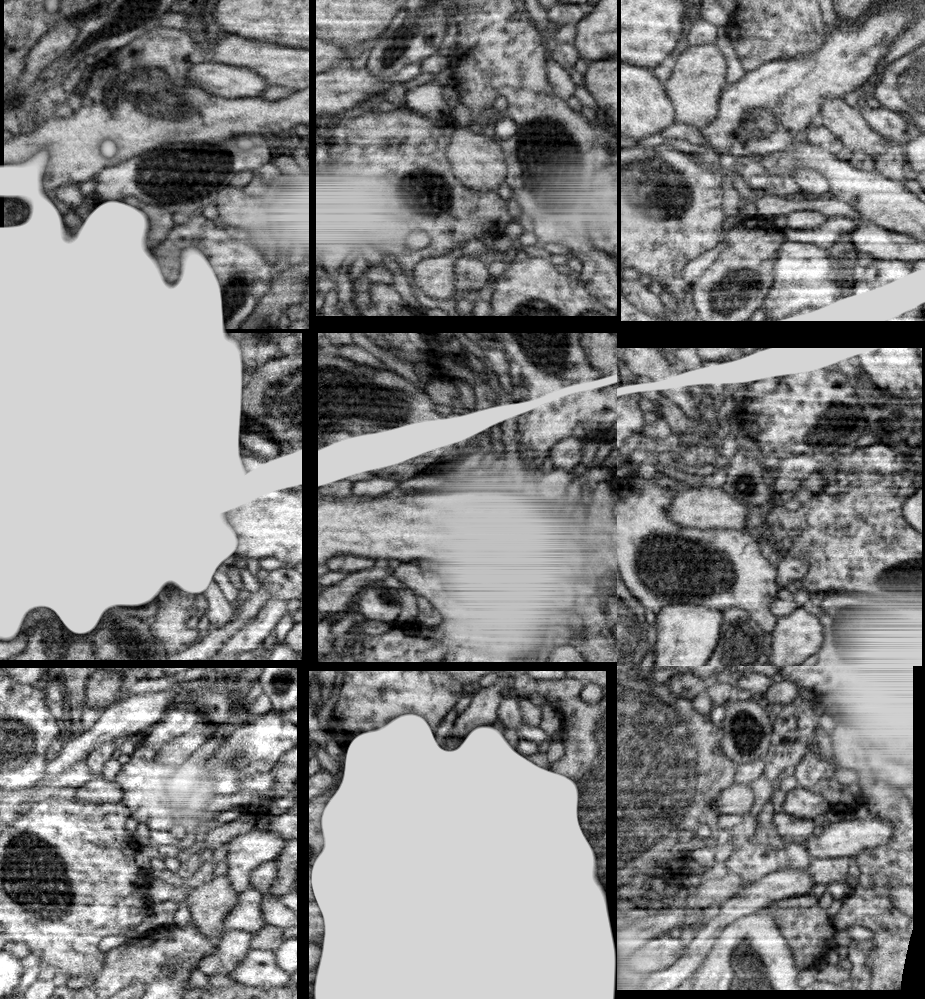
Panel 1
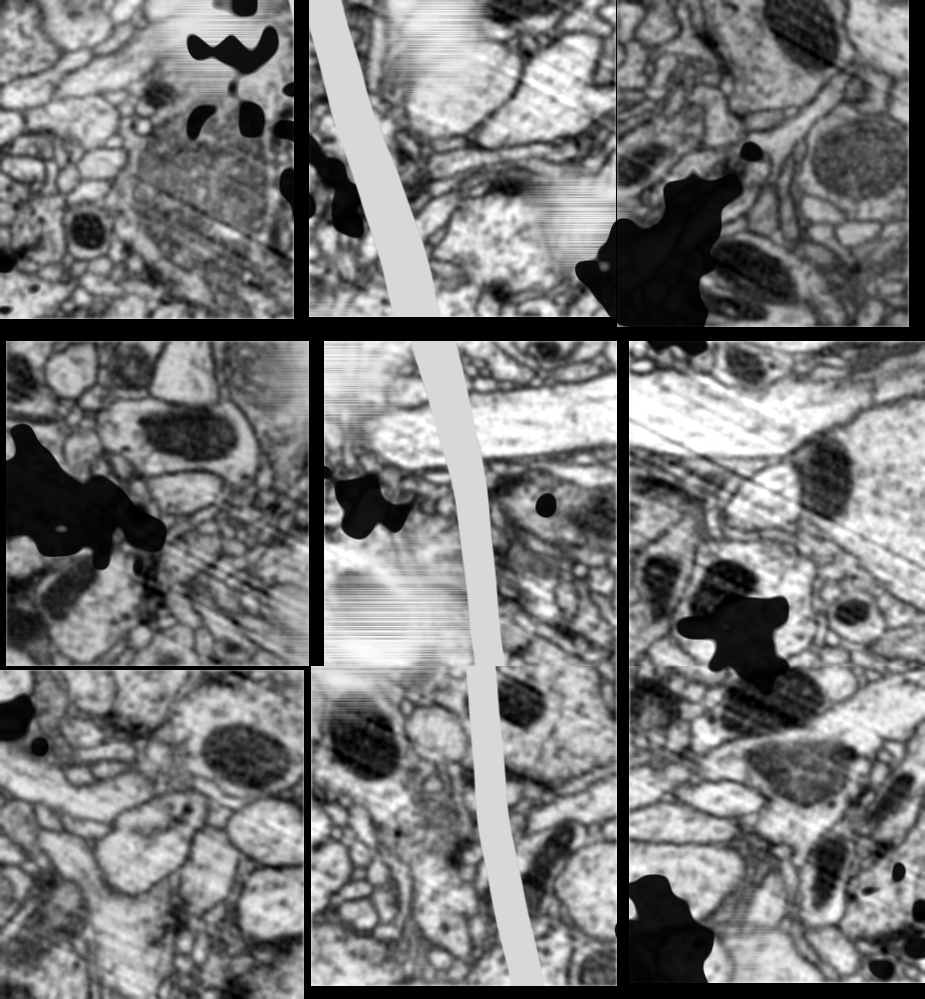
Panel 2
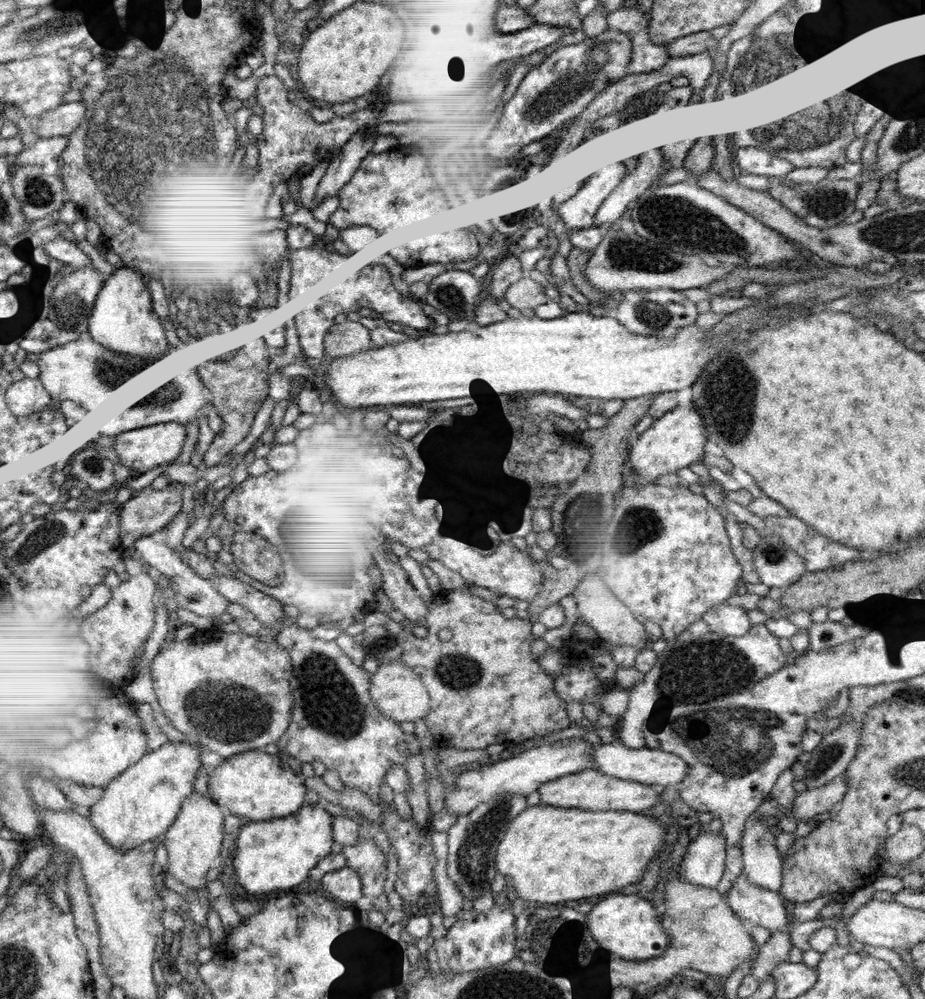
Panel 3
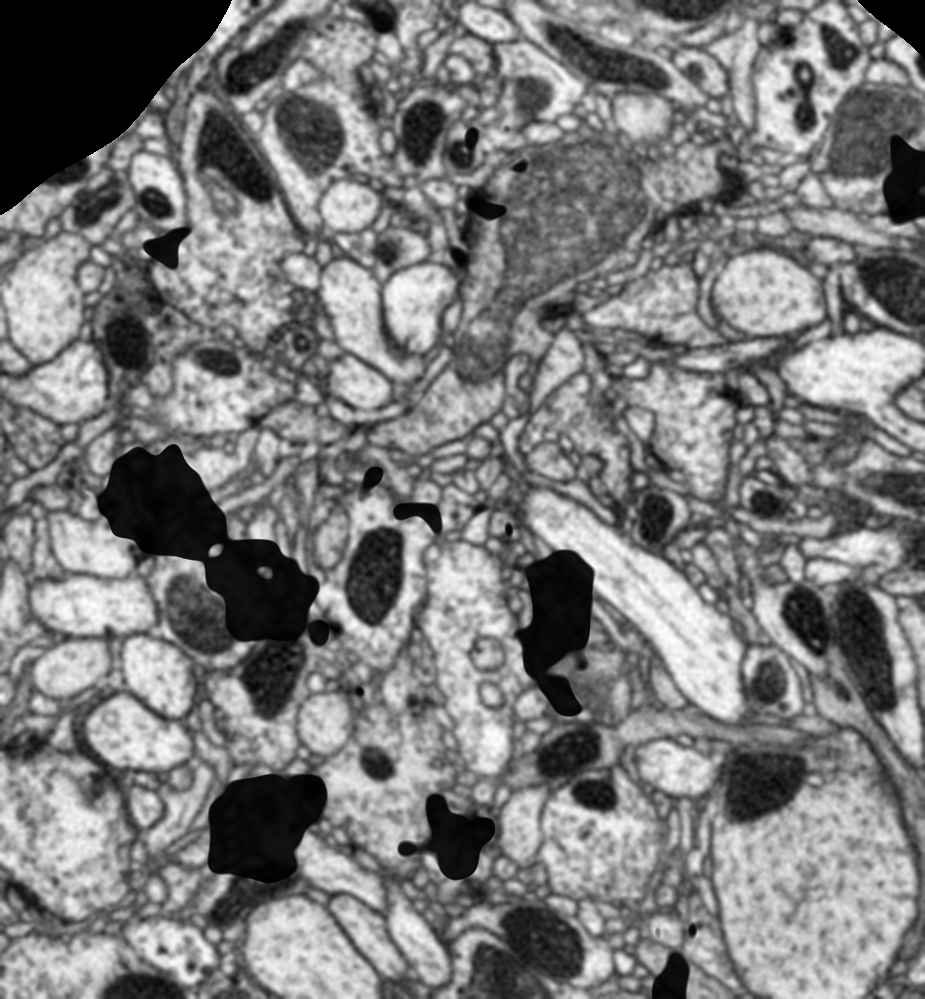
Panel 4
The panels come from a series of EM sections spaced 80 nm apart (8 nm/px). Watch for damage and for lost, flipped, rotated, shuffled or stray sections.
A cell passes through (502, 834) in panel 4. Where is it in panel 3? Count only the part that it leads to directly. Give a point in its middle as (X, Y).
(616, 624)

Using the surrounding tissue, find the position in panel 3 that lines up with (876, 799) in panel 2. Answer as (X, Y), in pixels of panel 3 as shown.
(809, 770)

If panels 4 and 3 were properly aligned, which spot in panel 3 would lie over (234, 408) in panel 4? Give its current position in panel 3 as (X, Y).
(95, 550)

